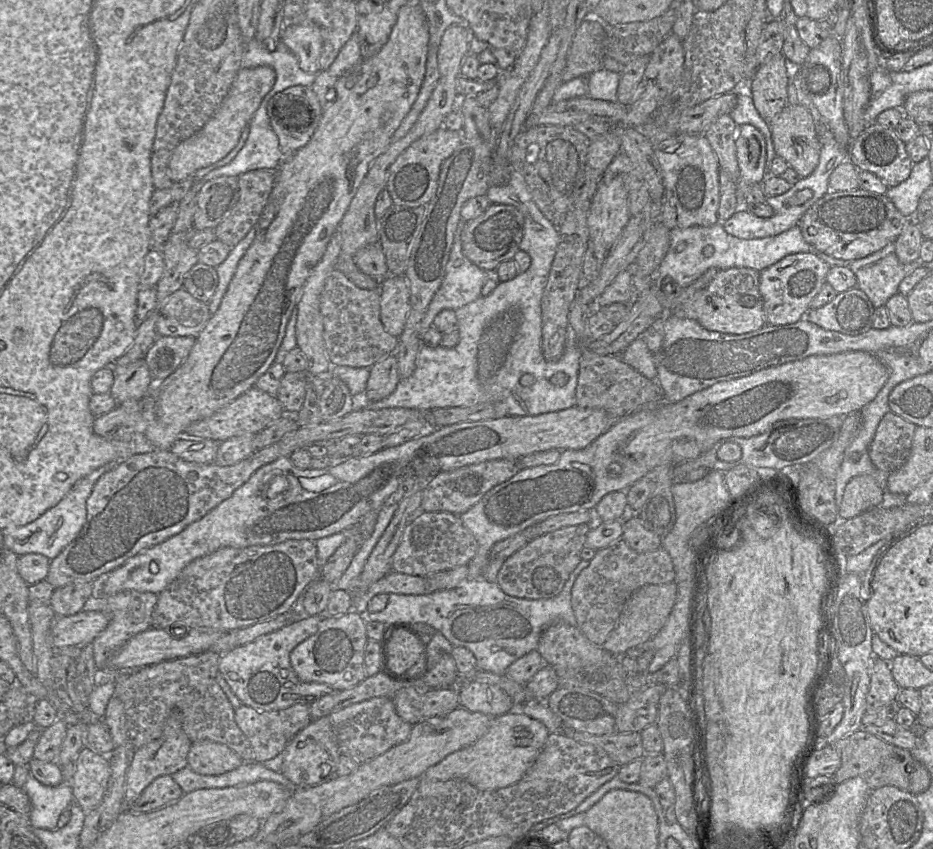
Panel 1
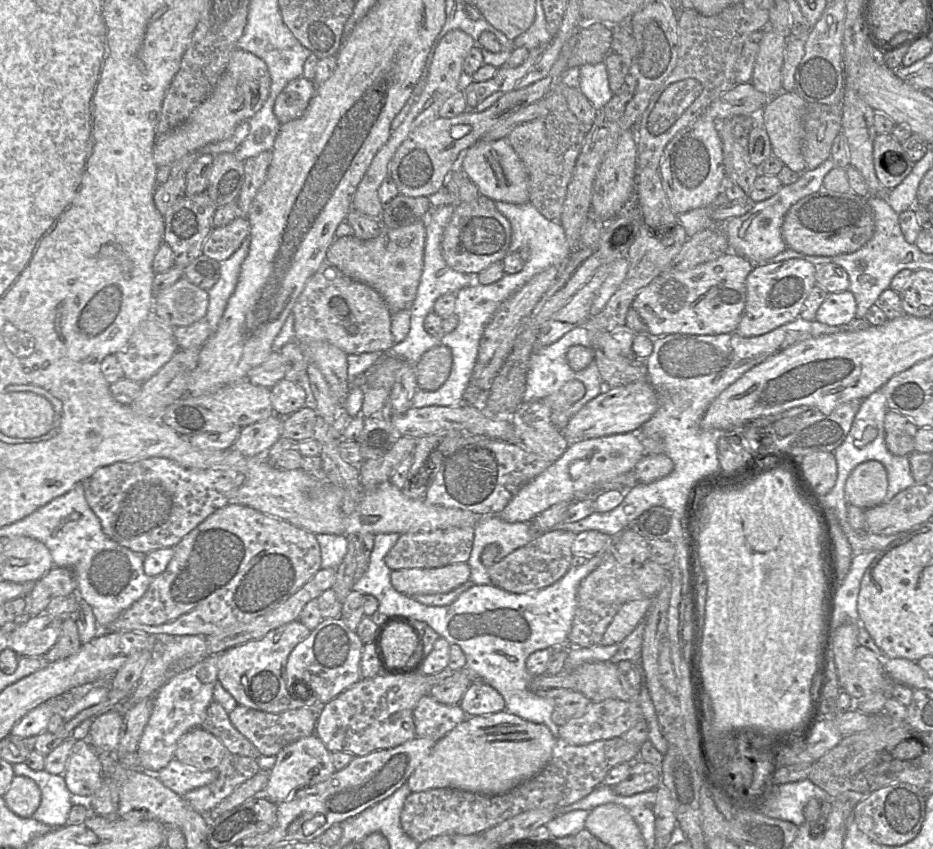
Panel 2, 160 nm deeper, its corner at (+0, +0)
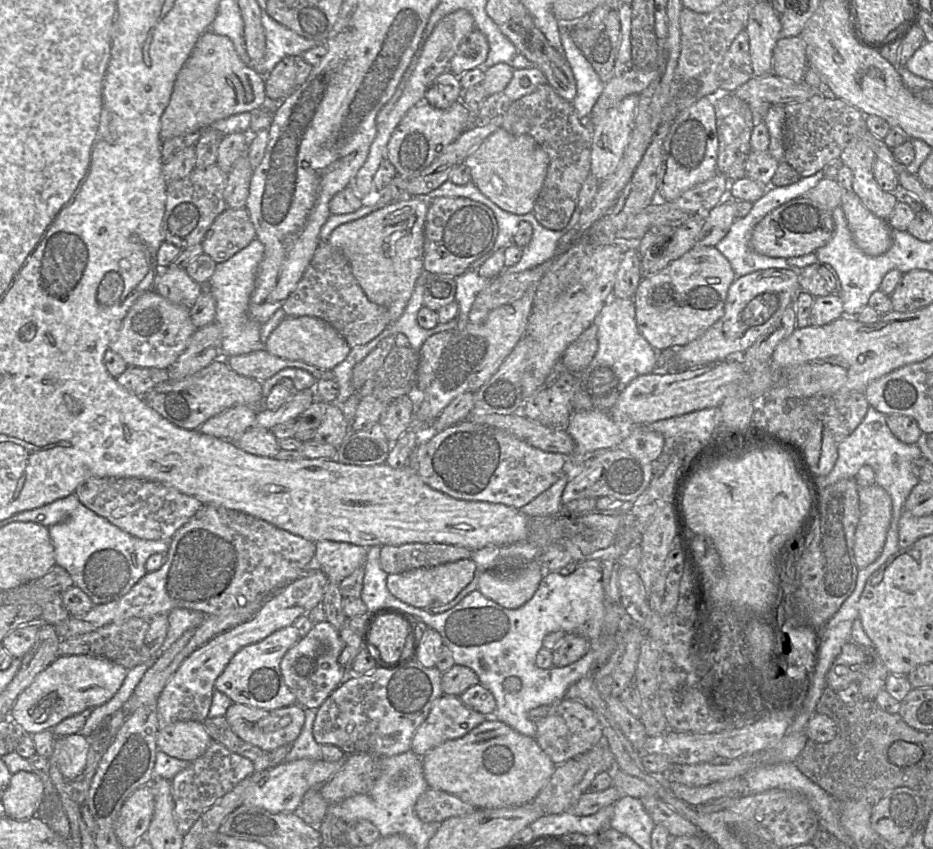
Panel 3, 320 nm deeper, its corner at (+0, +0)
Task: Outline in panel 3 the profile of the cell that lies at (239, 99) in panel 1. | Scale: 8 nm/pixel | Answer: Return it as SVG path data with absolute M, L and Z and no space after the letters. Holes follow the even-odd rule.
M207 30L177 74L169 104L161 117L161 140L203 131L232 115L259 110L266 101L265 77L241 60L229 38Z

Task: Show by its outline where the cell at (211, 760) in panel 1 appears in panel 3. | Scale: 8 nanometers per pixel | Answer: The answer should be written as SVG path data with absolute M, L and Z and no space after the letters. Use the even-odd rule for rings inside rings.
M176 721L157 732L158 750L189 762L202 755L211 741L203 722L199 721Z

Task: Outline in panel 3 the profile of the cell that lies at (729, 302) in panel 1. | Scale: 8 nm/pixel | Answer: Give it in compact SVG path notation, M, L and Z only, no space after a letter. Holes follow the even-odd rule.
M694 246L659 272L642 277L634 296L639 332L657 351L690 343L723 316L728 289L736 277L716 246Z

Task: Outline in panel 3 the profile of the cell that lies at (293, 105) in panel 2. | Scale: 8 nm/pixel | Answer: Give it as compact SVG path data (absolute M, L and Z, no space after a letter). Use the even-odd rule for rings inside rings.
M286 56L265 77L265 91L268 100L282 101L295 88L296 57Z

